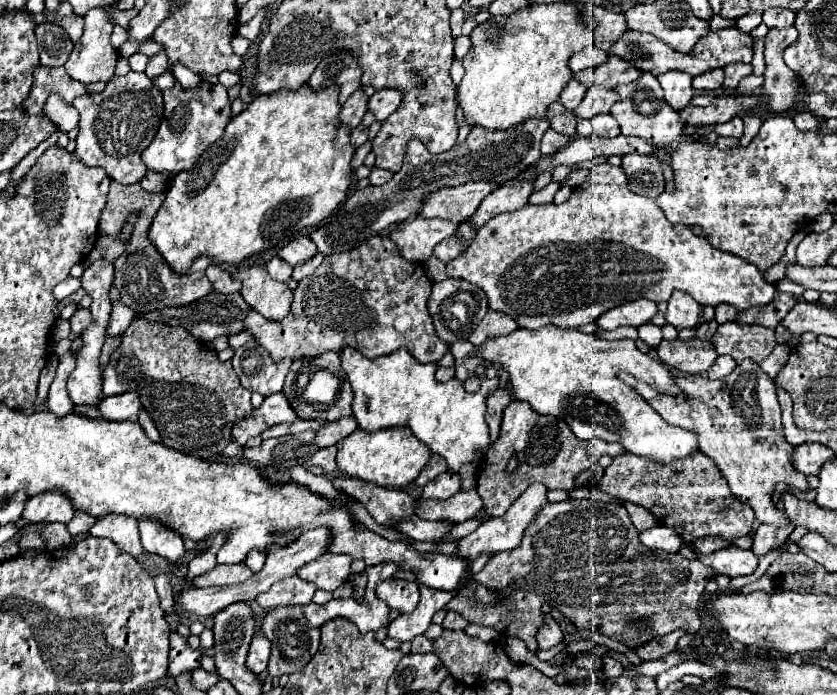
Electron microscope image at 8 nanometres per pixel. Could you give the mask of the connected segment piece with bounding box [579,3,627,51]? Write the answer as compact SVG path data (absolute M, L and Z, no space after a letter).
M579 3L587 21L597 21L595 29L595 45L603 51L609 51L615 41L619 41L627 33L627 21L623 13L607 11L603 7Z

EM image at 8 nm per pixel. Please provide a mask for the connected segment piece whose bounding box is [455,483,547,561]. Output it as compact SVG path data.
M533 483L529 485L521 495L519 499L509 507L509 511L501 517L489 517L487 521L483 521L471 535L463 537L459 543L457 543L457 557L461 559L467 559L467 561L473 561L477 559L479 555L487 553L487 555L495 555L495 553L501 553L501 551L507 551L507 549L513 549L521 543L521 537L523 537L523 531L525 527L529 525L529 521L537 515L537 509L541 509L541 505L547 503L547 487L541 485L541 483Z

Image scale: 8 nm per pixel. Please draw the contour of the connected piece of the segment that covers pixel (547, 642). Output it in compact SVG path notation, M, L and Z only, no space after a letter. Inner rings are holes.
M545 613L543 615L543 625L537 629L539 649L549 649L549 647L557 645L559 641L563 641L563 631L561 631L559 623L549 613Z

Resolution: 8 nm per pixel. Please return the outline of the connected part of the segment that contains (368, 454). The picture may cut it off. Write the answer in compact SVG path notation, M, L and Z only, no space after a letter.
M405 427L397 429L381 429L377 433L369 433L365 429L355 429L353 435L341 439L337 443L337 467L347 477L357 477L363 481L377 483L381 487L405 487L423 471L431 457L431 451L425 443L417 441L413 433Z

